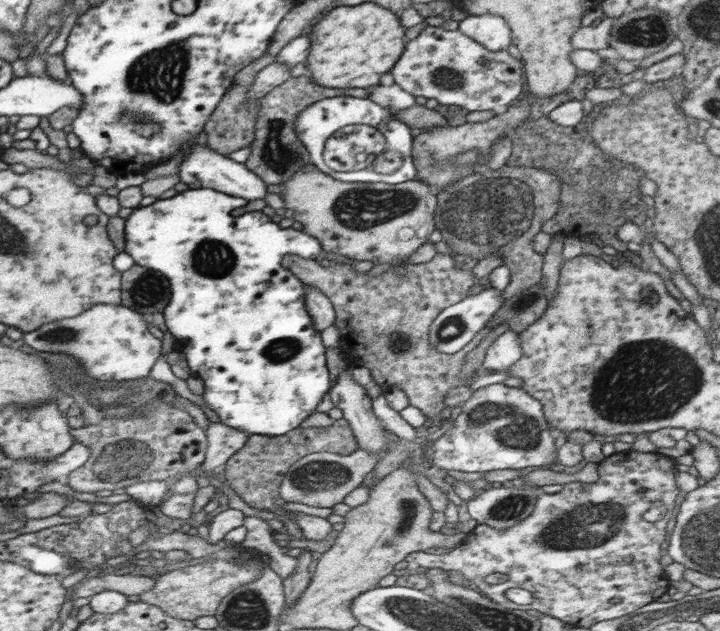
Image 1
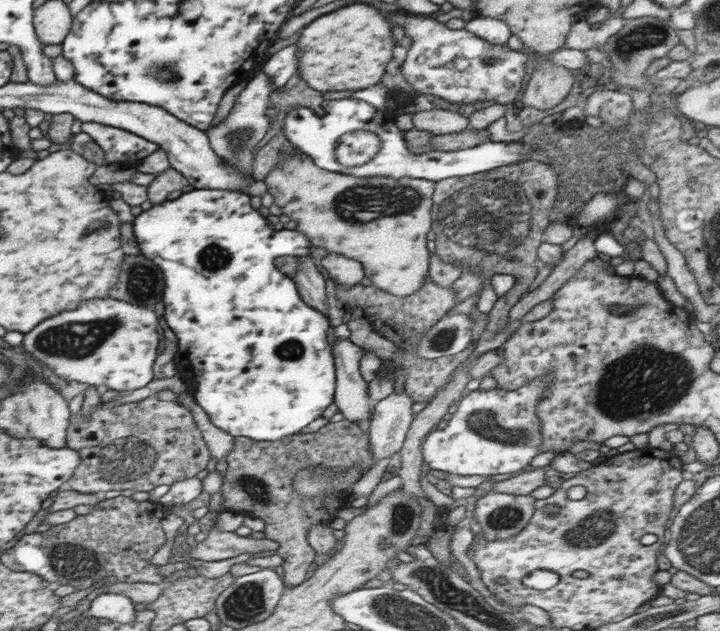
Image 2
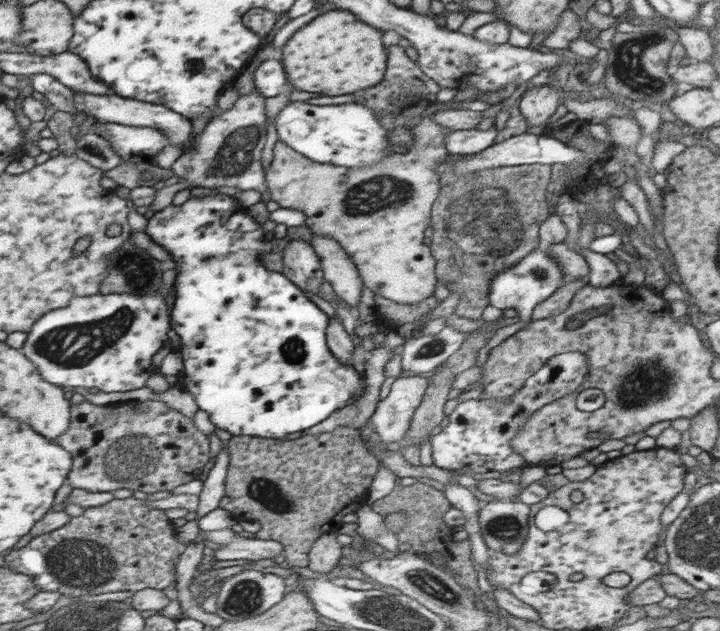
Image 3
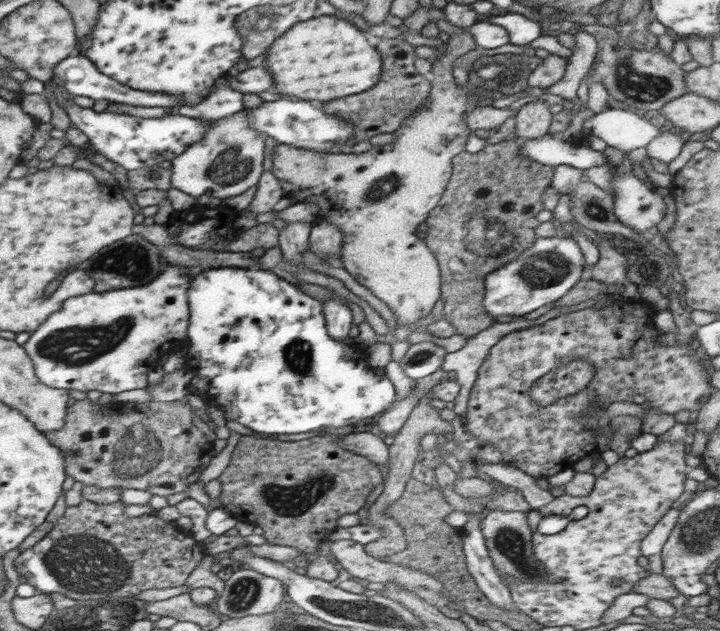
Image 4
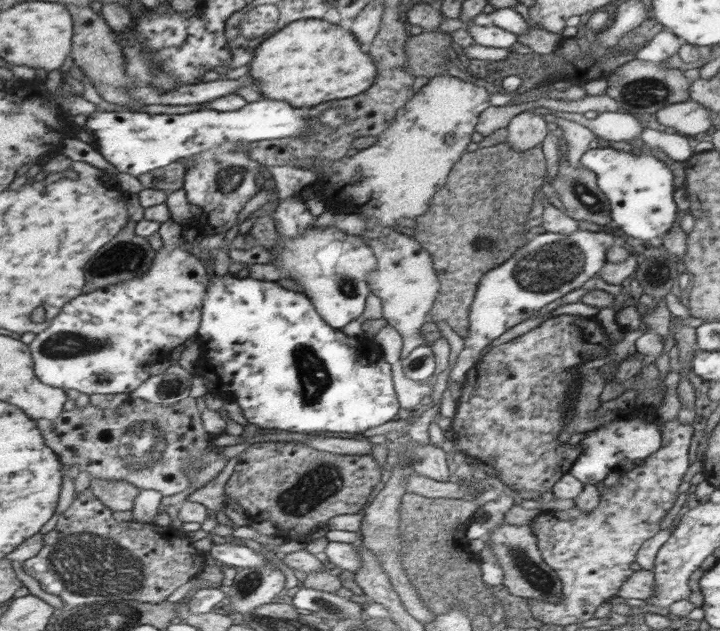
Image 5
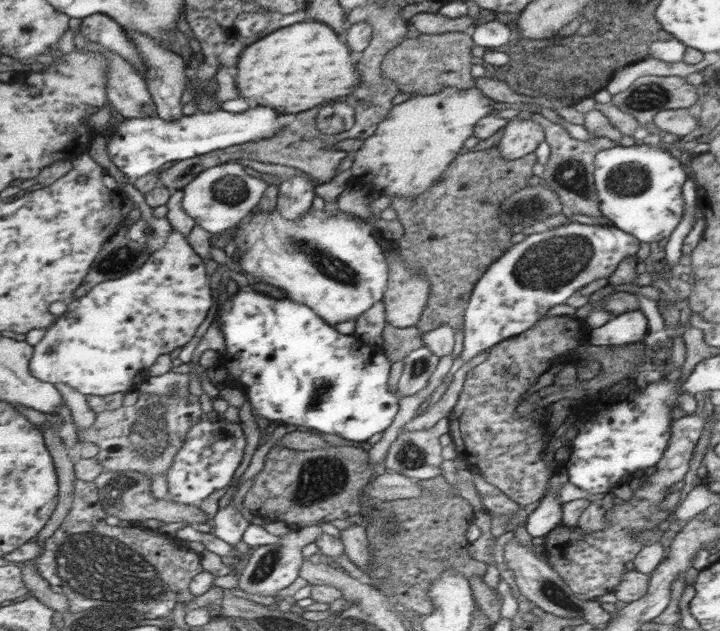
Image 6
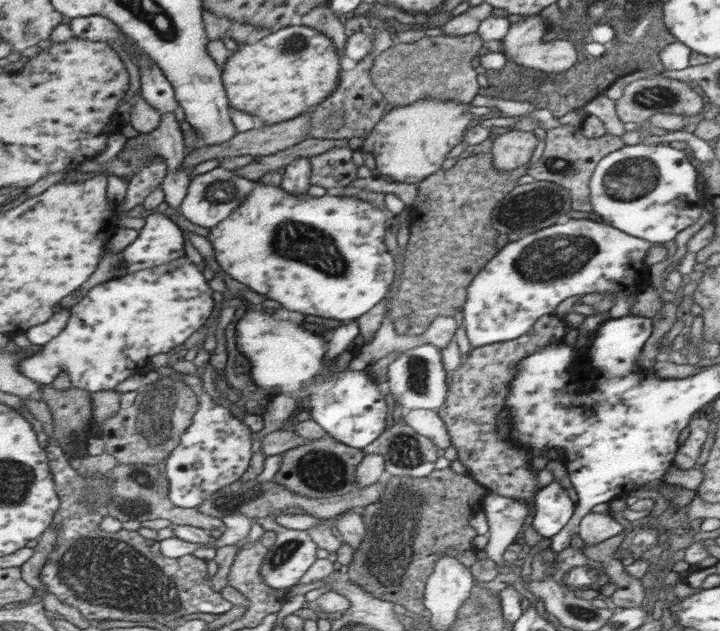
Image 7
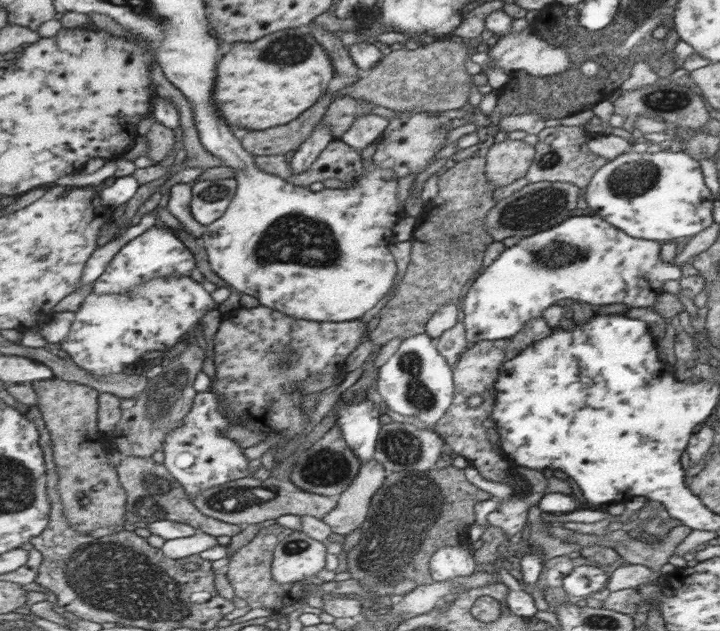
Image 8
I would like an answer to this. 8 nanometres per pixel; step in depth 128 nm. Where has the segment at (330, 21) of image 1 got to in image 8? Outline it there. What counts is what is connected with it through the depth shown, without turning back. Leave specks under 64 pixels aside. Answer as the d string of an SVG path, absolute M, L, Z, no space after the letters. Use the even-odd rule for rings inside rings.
M303 27L288 28L263 36L254 42L233 43L232 49L220 55L217 67L216 86L213 88L213 105L222 118L232 126L248 130L264 130L286 124L298 118L323 95L335 72L330 56L319 42Z

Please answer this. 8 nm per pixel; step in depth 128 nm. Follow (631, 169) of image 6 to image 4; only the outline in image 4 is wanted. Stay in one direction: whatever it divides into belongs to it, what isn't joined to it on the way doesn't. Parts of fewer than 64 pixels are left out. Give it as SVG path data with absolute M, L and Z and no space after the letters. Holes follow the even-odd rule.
M547 133L540 138L526 138L521 141L521 146L522 157L528 156L536 162L552 167L568 165L585 171L594 166L611 165L602 151L593 150L588 143L576 146L561 141L560 135L551 137ZM611 165L611 186L614 188L614 215L618 221L640 234L657 227L664 220L666 204L662 196L656 192L654 183L647 178L638 178L633 171L618 175L616 167Z

